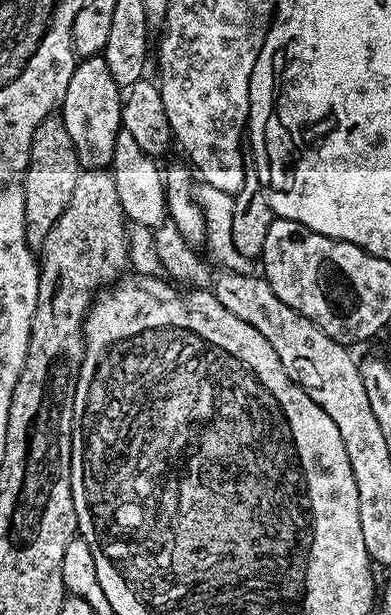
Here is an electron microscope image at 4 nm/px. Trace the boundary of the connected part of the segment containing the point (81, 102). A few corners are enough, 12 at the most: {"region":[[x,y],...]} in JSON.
{"region":[[83,58],[62,116],[84,169],[108,169],[122,133],[121,86]]}

